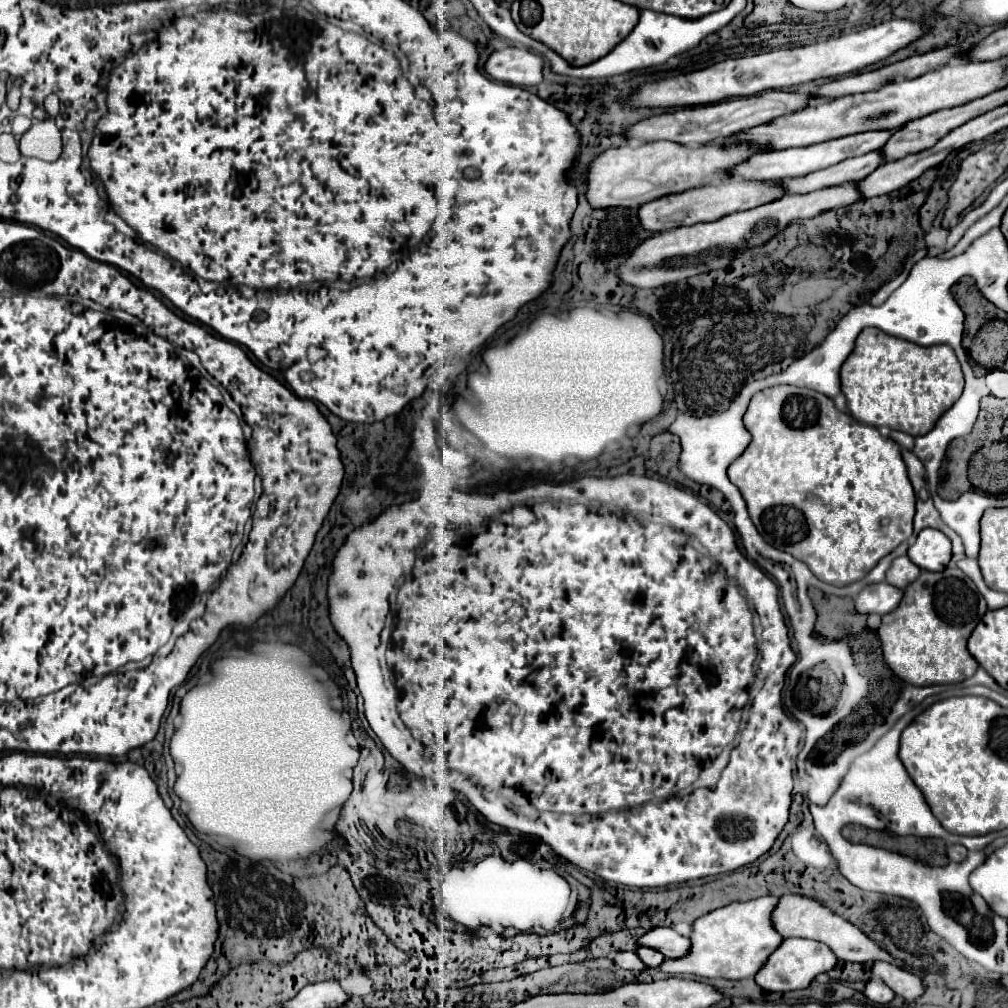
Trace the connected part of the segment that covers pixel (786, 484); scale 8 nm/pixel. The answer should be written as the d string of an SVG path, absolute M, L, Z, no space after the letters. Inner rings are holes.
M777 385L777 387L763 389L751 399L751 403L747 407L747 413L745 413L745 427L751 433L753 439L751 439L749 447L729 465L729 471L727 471L731 483L735 483L739 487L743 499L747 501L751 521L757 527L757 531L763 535L763 539L769 545L773 545L777 549L783 549L783 551L791 553L795 559L803 561L821 581L837 585L837 587L863 579L877 565L877 561L883 555L891 553L899 543L909 539L911 533L913 533L915 493L913 493L911 481L907 477L907 467L901 459L901 447L889 437L891 433L889 427L871 427L871 425L863 424L865 423L855 421L851 415L841 413L829 397L825 397L817 391L799 389L799 387L793 387L793 385Z

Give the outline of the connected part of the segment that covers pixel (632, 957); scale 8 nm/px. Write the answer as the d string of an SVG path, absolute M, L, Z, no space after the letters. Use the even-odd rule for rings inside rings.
M619 951L619 953L613 957L613 961L615 961L615 965L619 965L619 967L623 967L623 969L635 969L635 971L645 969L643 961L641 961L635 953L631 953L631 951Z

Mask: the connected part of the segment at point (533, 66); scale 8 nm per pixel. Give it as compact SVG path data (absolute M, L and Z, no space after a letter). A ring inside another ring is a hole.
M503 47L489 55L483 65L485 73L495 81L511 85L539 85L543 75L543 59L537 53L521 47Z

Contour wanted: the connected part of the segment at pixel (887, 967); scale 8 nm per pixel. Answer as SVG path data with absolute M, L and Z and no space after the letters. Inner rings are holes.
M875 961L871 967L873 975L879 977L881 981L885 981L895 995L901 995L907 1001L917 999L923 993L923 985L921 979L901 967L895 967L893 963L885 963L885 961Z

